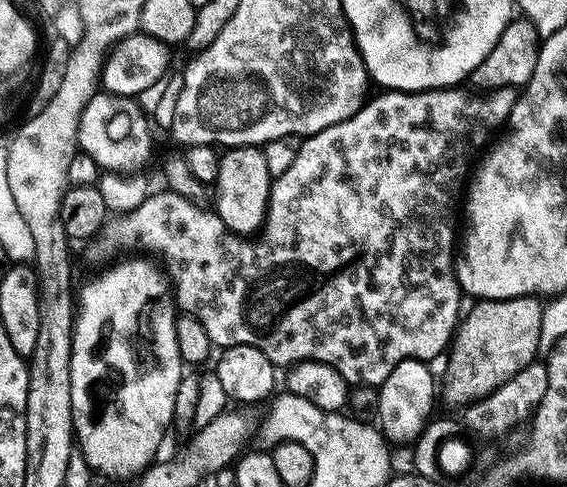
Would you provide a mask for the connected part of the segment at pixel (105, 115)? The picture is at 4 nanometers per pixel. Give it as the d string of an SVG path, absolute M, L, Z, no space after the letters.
M96 91L93 99L79 116L79 149L96 161L103 171L139 171L151 157L151 125L148 114L139 105L138 100L130 97L119 97L115 93Z

